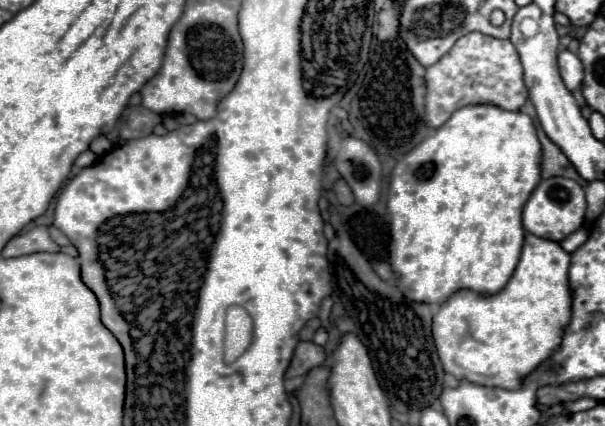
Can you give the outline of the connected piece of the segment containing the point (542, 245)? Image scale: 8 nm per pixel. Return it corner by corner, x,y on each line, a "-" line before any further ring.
526,235
520,261
508,285
492,297
480,297
472,291
458,291
438,307
432,321
432,337
436,351
446,373
458,381
470,381
482,387
520,389
524,379
538,369
560,347
564,327
572,319
572,291
568,283
570,255
564,253
560,243
544,241
536,235

